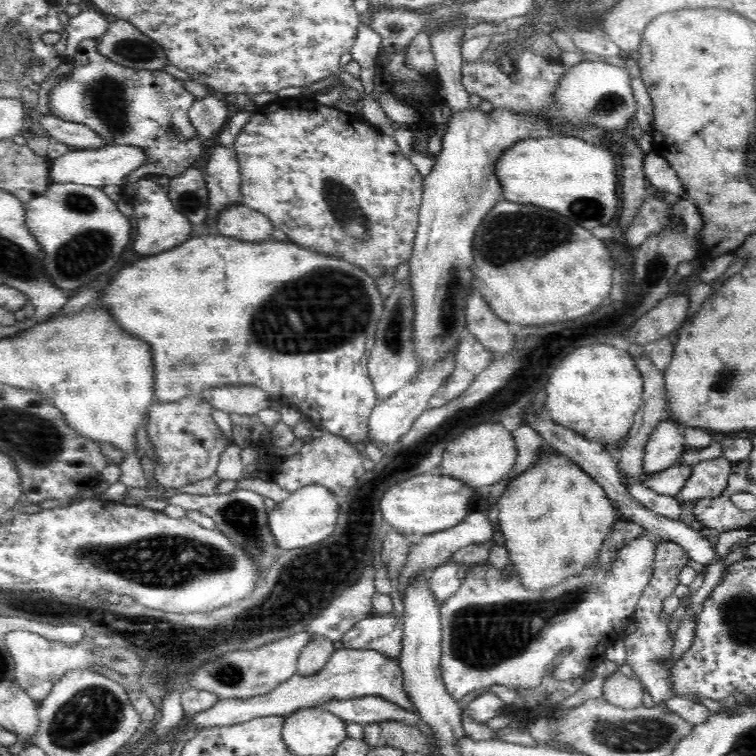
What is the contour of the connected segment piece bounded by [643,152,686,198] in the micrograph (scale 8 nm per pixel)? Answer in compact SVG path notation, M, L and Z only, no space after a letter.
M654 152L647 153L643 162L643 171L647 183L656 188L665 189L665 192L678 194L682 198L686 197L677 172L665 158Z

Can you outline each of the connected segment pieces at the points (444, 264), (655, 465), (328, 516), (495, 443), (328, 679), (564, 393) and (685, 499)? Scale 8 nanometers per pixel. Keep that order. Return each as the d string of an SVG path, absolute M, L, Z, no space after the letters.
M457 20L446 22L446 24L444 24L444 26L446 26L445 29L440 29L443 26L438 26L438 28L436 28L438 30L430 37L432 53L434 53L434 58L436 59L437 64L436 70L434 72L436 73L436 76L438 77L438 80L441 84L440 95L445 97L446 104L450 106L451 117L447 122L446 132L444 132L442 140L434 152L434 166L430 173L423 178L423 195L421 198L421 205L419 210L419 223L417 229L415 230L412 256L409 260L409 281L411 282L411 289L414 298L414 323L412 323L412 327L414 327L414 334L412 334L412 343L414 343L414 351L416 351L415 357L418 361L418 367L420 367L420 370L426 369L427 367L434 367L437 363L442 363L442 360L444 360L448 354L457 349L463 336L467 333L467 320L465 319L464 315L464 305L466 300L465 294L470 287L477 287L478 284L478 280L476 280L474 273L472 272L472 268L474 266L474 247L472 240L474 240L475 232L478 230L480 224L482 224L484 217L491 211L491 208L494 208L495 204L498 204L498 201L500 200L500 198L498 198L498 194L501 194L501 190L499 190L499 184L497 180L495 180L495 172L493 172L493 165L495 164L495 160L500 156L504 149L514 144L515 141L520 141L524 137L547 137L550 135L550 132L542 132L542 128L530 128L530 124L522 124L522 120L514 120L514 116L494 117L492 114L484 113L482 110L480 110L479 107L474 108L474 106L470 104L470 95L467 94L466 90L463 90L462 83L460 82L460 69L462 68L460 44L462 44L463 40L461 36L463 35L463 32L468 25L464 26L462 24L456 24L456 21Z
M673 420L660 421L653 427L645 449L643 475L652 474L676 464L685 450L685 434L682 434L677 424Z
M316 483L291 492L287 499L267 512L267 530L270 530L275 546L279 550L292 551L321 543L335 530L338 501L332 491Z
M479 424L462 433L443 450L440 465L444 475L457 477L465 484L484 491L485 487L504 479L514 468L518 450L512 431L503 424Z
M336 649L322 670L312 676L296 674L279 684L266 695L258 695L250 699L220 699L211 709L194 713L186 717L184 730L175 735L175 740L182 738L188 730L202 730L214 726L230 726L262 716L288 716L306 706L324 704L329 700L346 700L366 695L378 695L388 702L401 706L404 710L414 713L410 699L403 687L402 670L399 657L386 658L386 655L374 649Z
M603 341L567 354L546 384L545 405L550 420L587 440L615 444L629 434L643 399L643 379L626 347Z
M722 457L698 462L692 467L689 479L677 494L681 506L706 497L717 497L726 488L732 461Z

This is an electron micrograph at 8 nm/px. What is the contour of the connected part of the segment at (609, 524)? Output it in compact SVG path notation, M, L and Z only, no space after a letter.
M548 446L540 450L537 459L516 480L511 480L496 501L496 510L499 511L497 520L513 571L520 576L522 585L534 592L542 592L566 581L567 577L575 576L586 568L588 563L598 564L596 558L604 539L620 517L614 501L606 498L604 489L589 473L565 454L548 449Z

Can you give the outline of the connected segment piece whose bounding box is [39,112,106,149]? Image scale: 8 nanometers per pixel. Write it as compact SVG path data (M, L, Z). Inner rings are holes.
M50 114L43 115L39 120L42 130L47 132L46 136L55 138L71 149L99 149L106 146L104 137L94 132L92 128L78 122L70 122L58 116Z

